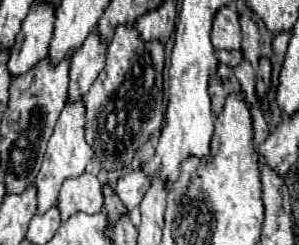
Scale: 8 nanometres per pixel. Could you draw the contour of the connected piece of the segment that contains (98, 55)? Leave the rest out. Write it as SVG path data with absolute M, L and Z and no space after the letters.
M97 32L89 34L69 64L69 104L83 100L83 96L89 92L91 84L105 66L105 54L107 46L101 44Z

